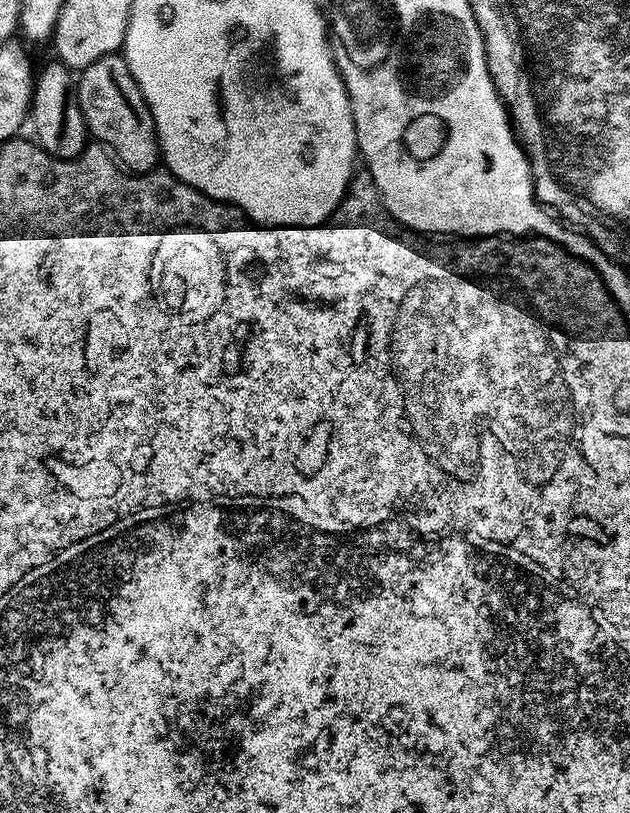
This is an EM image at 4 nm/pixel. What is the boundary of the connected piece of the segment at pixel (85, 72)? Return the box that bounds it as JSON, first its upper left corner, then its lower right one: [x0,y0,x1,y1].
[76,55,161,174]

